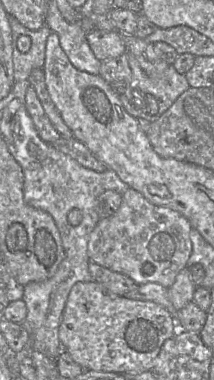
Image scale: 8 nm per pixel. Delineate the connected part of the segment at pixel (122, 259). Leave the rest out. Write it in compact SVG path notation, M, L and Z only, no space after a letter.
M129 187L122 194L119 209L110 217L99 219L88 240L88 256L94 262L131 278L137 285L158 283L169 289L179 272L187 267L192 253L190 222L180 213L150 203Z

